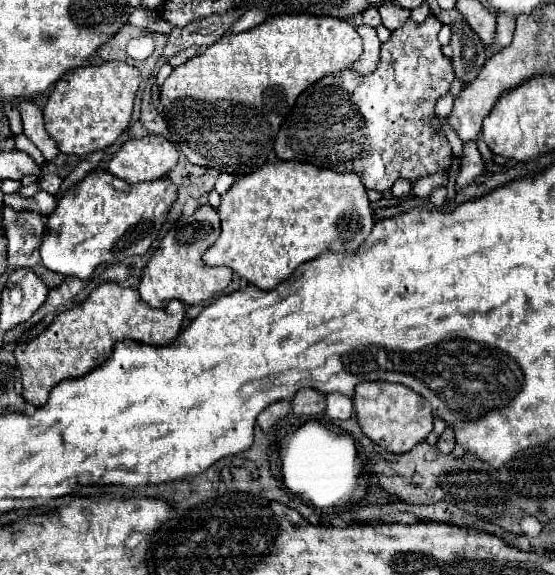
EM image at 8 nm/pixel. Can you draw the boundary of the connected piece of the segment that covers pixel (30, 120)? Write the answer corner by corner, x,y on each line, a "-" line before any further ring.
21,102
19,110
21,110
21,118
23,118
23,134
41,150
45,160
55,158
59,154
59,150
57,150
57,144
45,132
41,108
31,102

